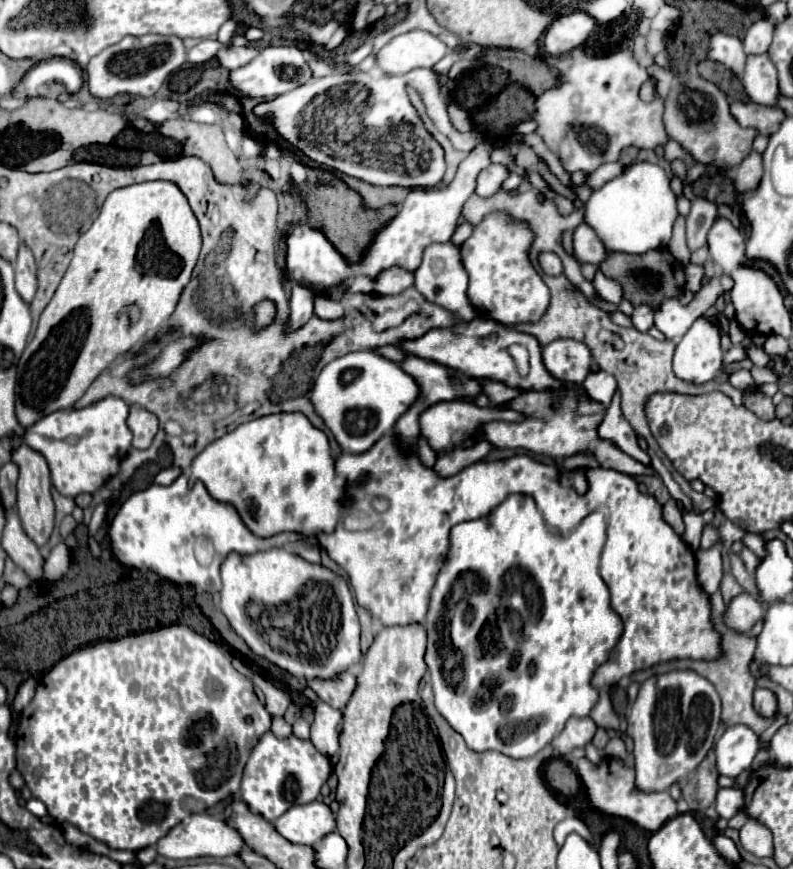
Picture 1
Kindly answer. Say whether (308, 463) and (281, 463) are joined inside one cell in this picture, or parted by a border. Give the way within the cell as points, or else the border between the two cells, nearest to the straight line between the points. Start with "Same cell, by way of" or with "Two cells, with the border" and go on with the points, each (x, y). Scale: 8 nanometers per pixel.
Same cell, by way of (284, 473)

